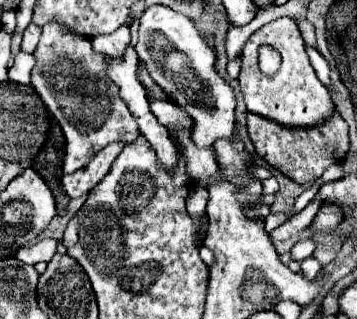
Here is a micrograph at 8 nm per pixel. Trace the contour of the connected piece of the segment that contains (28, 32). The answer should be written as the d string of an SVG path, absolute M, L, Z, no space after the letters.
M29 24L23 32L23 44L21 44L21 50L23 52L33 52L37 42L39 42L39 36L41 36L41 28L37 24Z

